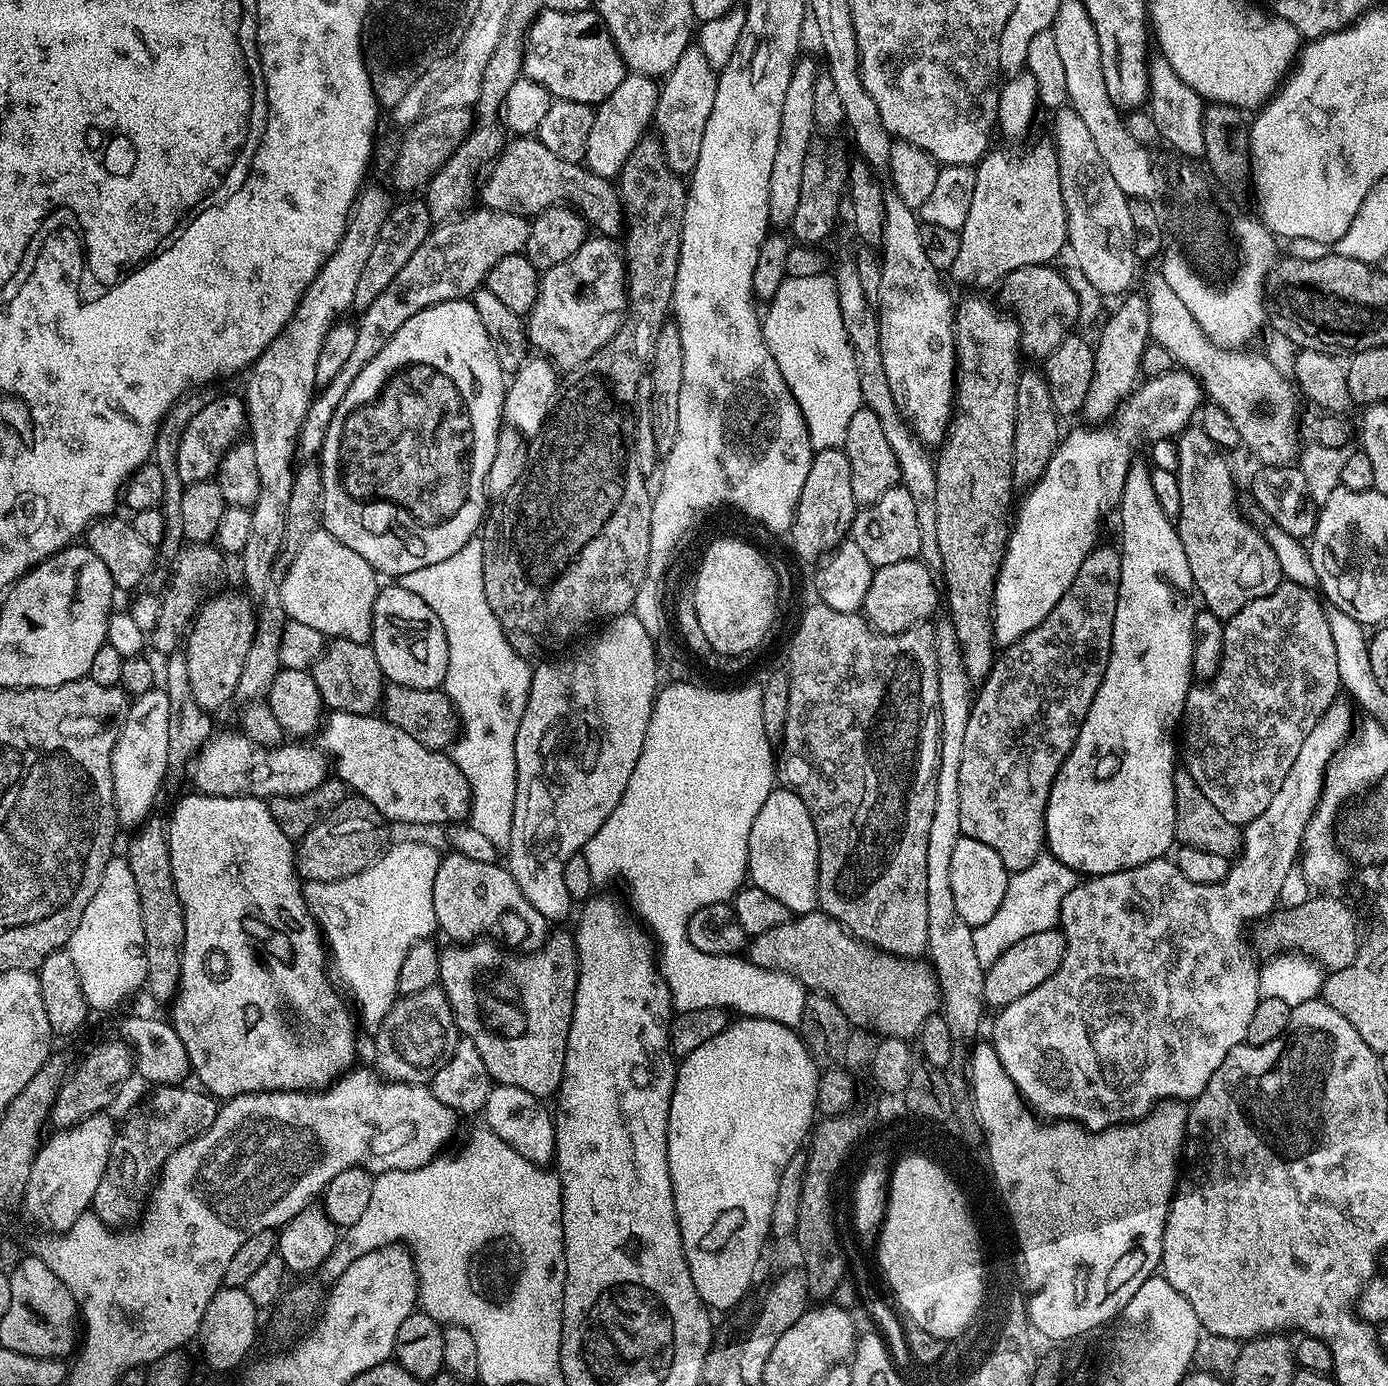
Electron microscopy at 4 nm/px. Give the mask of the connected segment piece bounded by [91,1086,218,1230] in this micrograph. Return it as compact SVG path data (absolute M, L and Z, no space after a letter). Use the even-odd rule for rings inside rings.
M160 1086L119 1125L110 1146L106 1174L94 1190L91 1211L113 1230L124 1230L141 1219L160 1169L186 1142L202 1135L214 1122L218 1104L209 1093L189 1086Z

